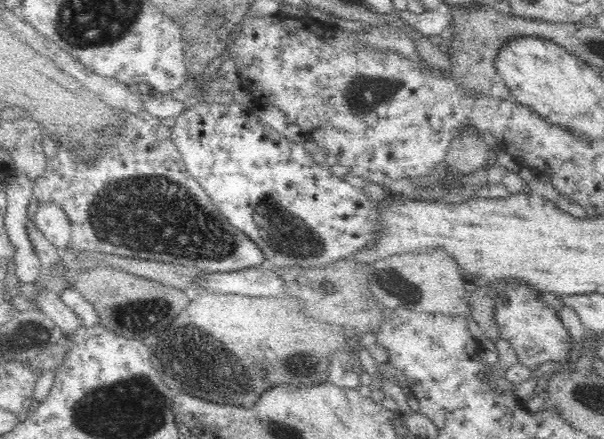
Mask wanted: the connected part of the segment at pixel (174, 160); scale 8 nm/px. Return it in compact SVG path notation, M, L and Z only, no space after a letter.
M147 111L117 113L125 126L113 128L117 136L111 138L105 158L81 162L71 150L61 148L55 158L47 158L45 172L33 180L32 194L39 204L53 202L67 214L72 228L67 248L199 266L209 272L235 272L261 264L261 249L221 215L187 170L171 140L171 129Z

